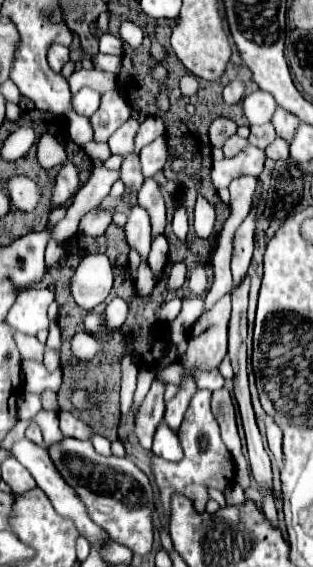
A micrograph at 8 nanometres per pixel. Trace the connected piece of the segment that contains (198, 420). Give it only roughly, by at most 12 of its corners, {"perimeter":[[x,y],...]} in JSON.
{"perimeter":[[198,389],[178,437],[184,459],[150,457],[166,521],[174,493],[196,513],[234,479],[232,455]]}

